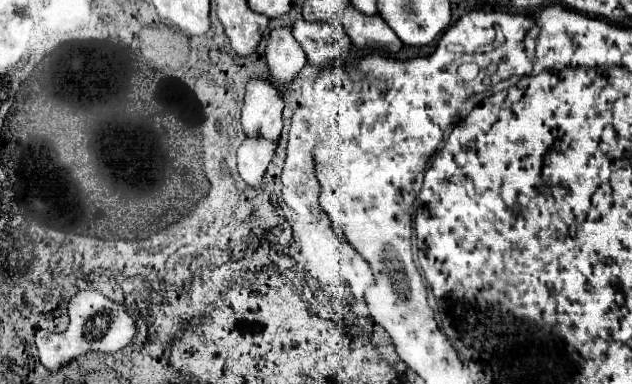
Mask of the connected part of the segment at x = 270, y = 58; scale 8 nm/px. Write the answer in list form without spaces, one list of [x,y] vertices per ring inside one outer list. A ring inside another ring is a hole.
[[[291,26],[271,30],[267,42],[267,64],[271,70],[271,82],[279,90],[283,90],[283,86],[289,84],[307,64],[301,44],[291,34]]]

